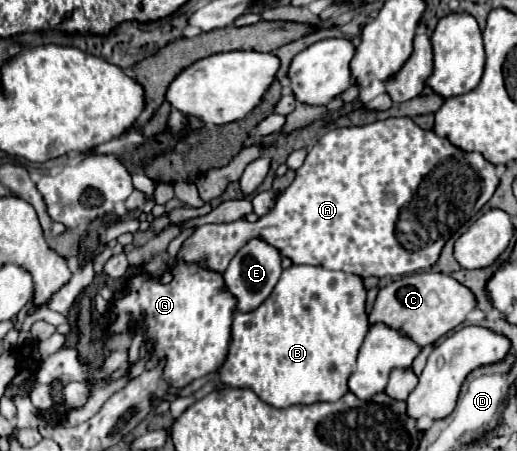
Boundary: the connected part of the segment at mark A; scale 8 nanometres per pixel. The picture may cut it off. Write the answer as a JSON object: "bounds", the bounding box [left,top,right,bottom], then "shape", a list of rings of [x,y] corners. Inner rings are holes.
{"bounds":[177,117,499,279],"shape":[[[389,117],[385,121],[375,121],[363,127],[335,127],[325,131],[319,141],[307,151],[305,163],[295,171],[295,179],[293,183],[277,197],[275,207],[263,215],[259,221],[249,223],[247,219],[237,219],[231,223],[217,223],[217,225],[203,225],[199,229],[195,229],[181,245],[177,259],[185,261],[185,263],[201,263],[203,267],[209,267],[211,271],[225,271],[225,267],[229,265],[229,261],[233,259],[233,255],[253,237],[263,237],[267,239],[269,245],[277,247],[277,251],[281,251],[283,257],[291,259],[295,265],[319,265],[325,269],[333,269],[333,271],[349,271],[361,279],[367,277],[397,277],[397,275],[411,275],[423,269],[429,269],[431,265],[437,263],[443,245],[447,243],[447,239],[461,227],[465,225],[469,219],[473,219],[479,209],[491,199],[491,195],[495,193],[499,185],[499,177],[495,173],[495,165],[491,165],[481,153],[465,153],[457,147],[453,147],[447,139],[435,135],[433,131],[425,131],[419,125],[413,123],[411,117]]]}

